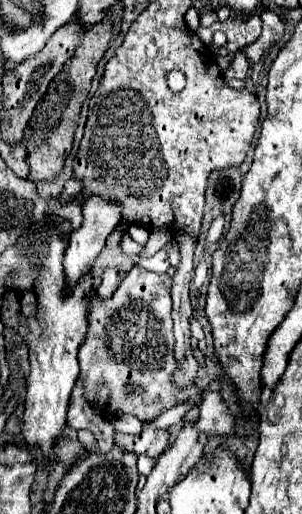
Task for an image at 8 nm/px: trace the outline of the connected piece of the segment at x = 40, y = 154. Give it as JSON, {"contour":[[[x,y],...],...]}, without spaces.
{"contour":[[[104,18],[102,22],[90,26],[84,32],[82,44],[76,48],[74,56],[64,64],[64,70],[50,82],[46,94],[40,98],[28,126],[24,132],[24,144],[28,150],[28,180],[34,184],[38,182],[52,182],[64,168],[64,160],[72,150],[74,130],[78,126],[78,116],[84,98],[88,96],[90,82],[96,74],[96,66],[104,52],[108,50],[110,42],[114,40],[114,22],[110,18]]]}

